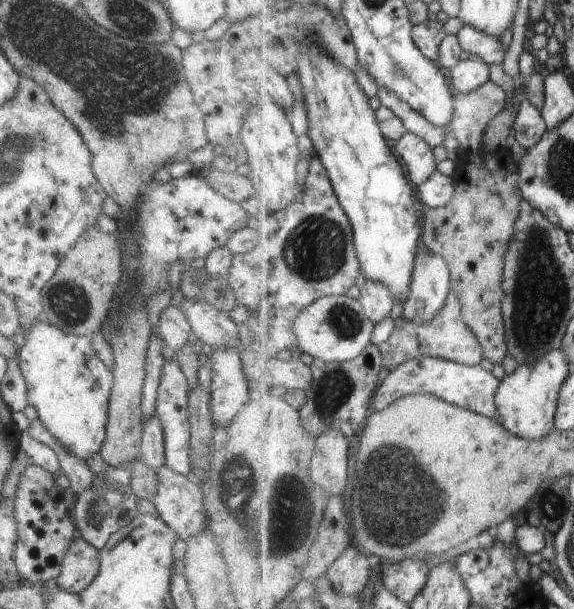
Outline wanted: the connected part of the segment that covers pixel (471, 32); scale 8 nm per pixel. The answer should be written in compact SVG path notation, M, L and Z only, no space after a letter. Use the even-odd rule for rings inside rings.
M465 25L457 33L462 47L468 53L480 55L489 62L506 61L506 52L501 53L498 41L492 35L488 35L486 31L476 29L476 25Z

